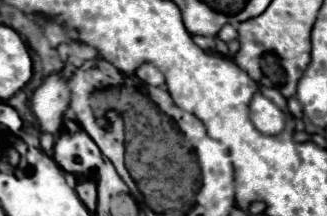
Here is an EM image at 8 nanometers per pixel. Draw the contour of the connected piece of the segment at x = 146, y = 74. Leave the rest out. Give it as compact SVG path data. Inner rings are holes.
M147 62L141 64L135 74L137 74L143 82L147 82L147 84L151 84L151 86L163 86L163 84L165 84L163 74L161 74L153 64L147 64Z

